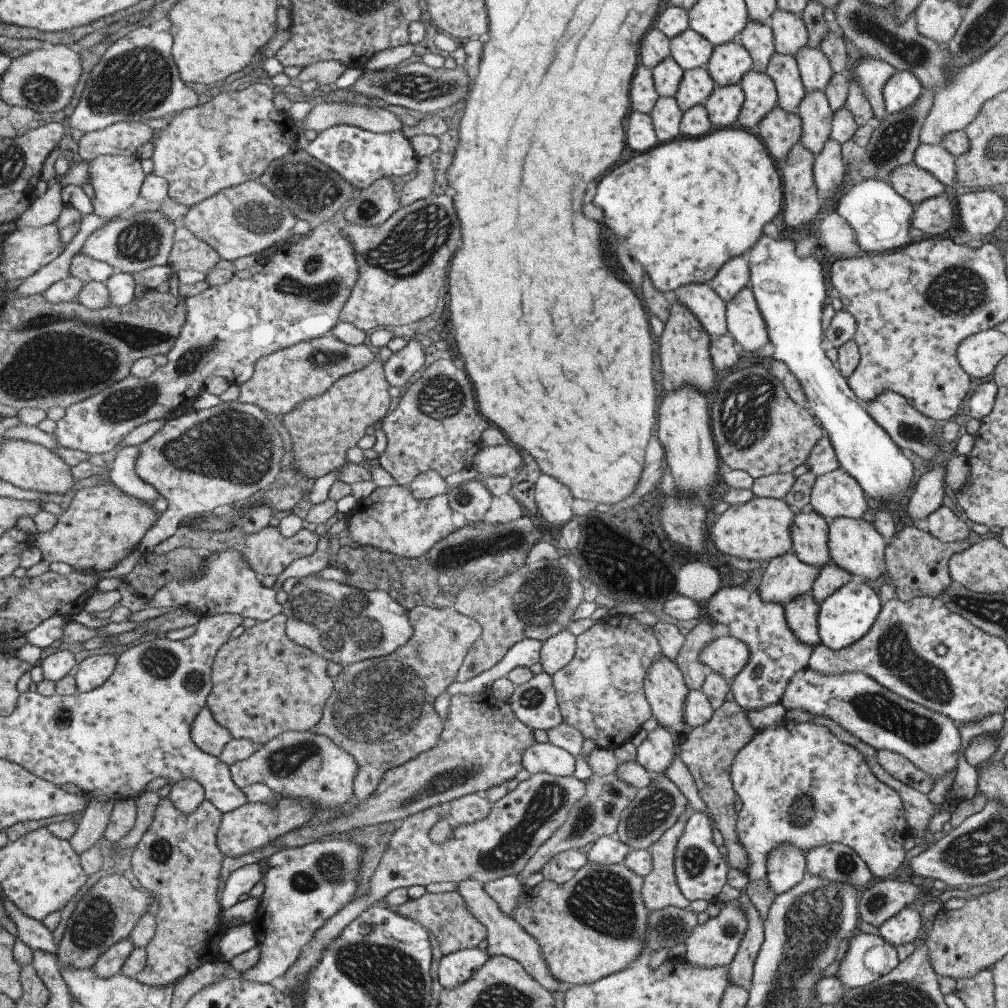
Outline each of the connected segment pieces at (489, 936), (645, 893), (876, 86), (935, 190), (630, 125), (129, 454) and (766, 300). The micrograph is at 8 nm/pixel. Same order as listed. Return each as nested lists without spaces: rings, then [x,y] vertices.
[[[473,879],[459,881],[455,886],[455,892],[463,899],[466,909],[486,928],[486,954],[489,957],[503,955],[516,960],[526,970],[531,978],[535,979],[543,988],[550,993],[554,990],[564,990],[563,984],[558,983],[556,979],[551,978],[547,972],[547,967],[542,960],[542,954],[539,945],[531,938],[509,915],[506,915],[497,903],[485,894],[481,884]]]
[[[687,805],[657,842],[654,842],[648,853],[652,860],[649,874],[643,877],[640,897],[647,911],[659,910],[676,906],[680,909],[689,908],[689,901],[680,893],[674,877],[674,850],[687,822],[693,812]]]
[[[859,57],[850,66],[850,76],[860,88],[866,101],[872,108],[872,114],[881,120],[886,114],[882,99],[882,88],[884,82],[895,72],[894,68],[884,60]]]
[[[913,163],[896,166],[887,175],[887,180],[891,188],[912,206],[926,198],[949,193],[934,176]]]
[[[631,112],[627,118],[625,128],[625,144],[633,152],[645,152],[657,144],[657,137],[653,130],[652,120],[648,114]]]
[[[135,445],[130,448],[117,449],[111,456],[111,480],[127,495],[142,500],[156,500],[160,492],[151,484],[146,483],[136,471],[136,464],[143,447]]]
[[[761,234],[747,252],[750,272],[747,286],[752,290],[753,298],[767,331],[768,342],[771,342],[771,346],[773,346],[771,357],[783,362],[801,385],[806,400],[804,407],[811,412],[817,424],[827,433],[826,437],[835,453],[838,466],[855,479],[867,498],[878,500],[882,506],[886,507],[891,501],[899,502],[905,496],[907,488],[913,487],[911,483],[913,466],[897,450],[898,446],[889,438],[889,435],[880,426],[877,426],[874,420],[871,420],[868,412],[863,408],[863,404],[851,392],[835,364],[827,359],[825,348],[821,345],[821,310],[823,310],[823,300],[825,300],[821,266],[813,258],[813,254],[800,257],[794,246],[794,238],[787,234],[780,235],[777,239]]]

